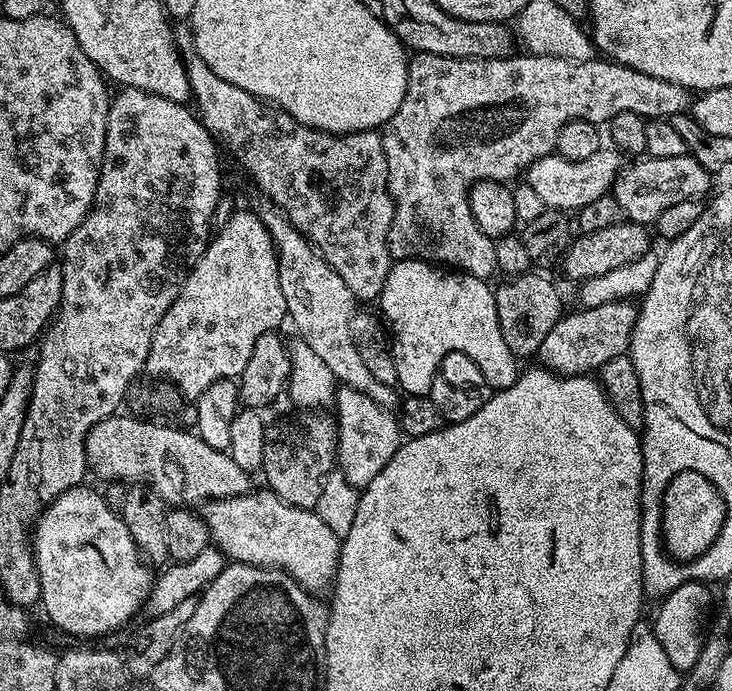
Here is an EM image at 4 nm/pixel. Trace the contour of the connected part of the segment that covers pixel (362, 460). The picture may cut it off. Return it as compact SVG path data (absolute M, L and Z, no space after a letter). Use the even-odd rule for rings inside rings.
M337 387L334 393L335 404L337 408L337 412L334 412L334 419L337 427L336 462L338 471L350 482L350 486L362 490L367 484L374 482L374 478L378 478L378 474L382 474L382 466L386 466L386 462L390 462L390 458L394 458L394 454L399 450L402 443L400 421L389 409L378 406L378 402L374 402L374 398L366 398L366 394L353 388Z

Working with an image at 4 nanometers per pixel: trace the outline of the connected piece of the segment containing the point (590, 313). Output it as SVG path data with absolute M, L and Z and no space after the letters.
M615 300L602 306L577 307L577 312L561 315L559 322L538 346L535 359L539 367L557 376L587 376L595 373L610 358L625 355L632 347L637 305L632 300Z

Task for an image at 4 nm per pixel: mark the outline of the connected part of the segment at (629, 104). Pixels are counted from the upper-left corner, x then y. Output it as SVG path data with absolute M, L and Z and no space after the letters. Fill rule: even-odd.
M417 52L409 59L408 62L408 81L406 82L406 94L402 98L402 106L398 106L398 110L392 117L388 119L387 124L382 128L382 139L384 142L384 153L386 154L386 166L388 167L388 192L392 195L392 204L396 208L394 210L394 218L392 219L392 225L390 226L390 234L388 235L388 249L392 255L393 261L397 260L426 260L429 262L435 262L440 266L447 266L452 270L459 270L468 273L469 276L477 276L480 280L488 280L491 277L491 272L497 271L496 259L494 258L494 246L496 245L493 237L482 234L482 230L478 226L478 222L474 220L474 214L470 210L470 198L468 193L471 192L472 187L480 180L503 180L505 182L512 182L517 179L516 175L523 173L534 162L538 162L544 156L551 156L556 151L556 143L558 142L558 130L562 130L562 126L566 126L566 122L571 120L589 120L591 124L597 126L603 125L605 122L614 118L614 114L622 114L623 112L634 112L639 116L645 117L648 120L662 120L665 118L676 118L679 112L687 113L690 108L690 92L689 89L678 86L674 82L666 82L662 78L654 78L650 74L645 72L639 72L633 68L628 68L624 64L617 64L608 58L597 58L590 61L570 61L562 57L550 57L550 56L536 56L531 54L513 54L511 56L502 57L500 59L493 60L463 60L462 58L446 58L442 54L430 54L429 52Z

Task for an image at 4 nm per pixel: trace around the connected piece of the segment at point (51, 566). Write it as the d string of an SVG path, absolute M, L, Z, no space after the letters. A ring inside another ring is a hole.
M88 487L66 490L48 505L36 521L30 540L36 553L42 609L62 631L72 636L104 636L122 627L147 604L154 581L154 572L144 565L145 557L134 538L130 538L123 515L117 509L115 512L94 489Z

